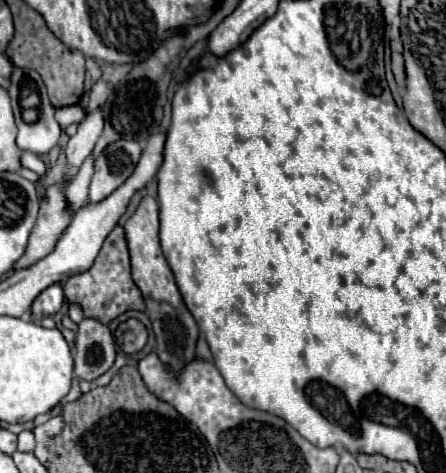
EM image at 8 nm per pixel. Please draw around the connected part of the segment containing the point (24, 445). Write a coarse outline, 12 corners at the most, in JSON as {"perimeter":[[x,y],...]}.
{"perimeter":[[22,431],[18,435],[18,451],[34,451],[34,433]]}

